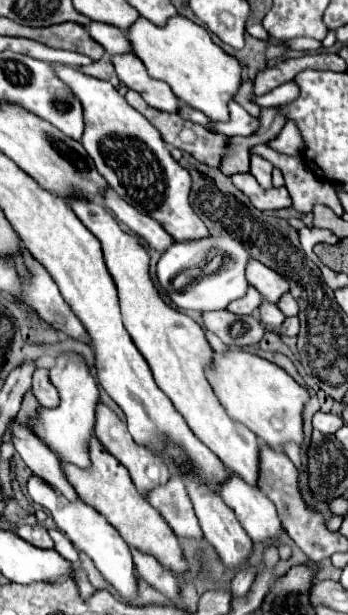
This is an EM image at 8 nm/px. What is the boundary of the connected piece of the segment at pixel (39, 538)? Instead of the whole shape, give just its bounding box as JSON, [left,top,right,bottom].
[17,524,53,548]

